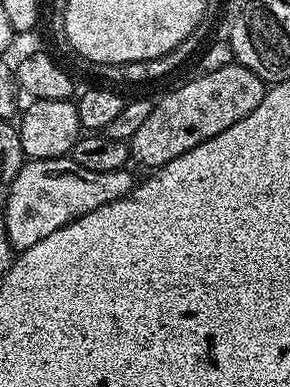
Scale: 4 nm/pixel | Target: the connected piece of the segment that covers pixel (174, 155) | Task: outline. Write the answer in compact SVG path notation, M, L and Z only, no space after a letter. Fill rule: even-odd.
M231 64L196 75L193 81L172 89L159 102L153 104L146 123L134 131L130 142L130 153L140 165L149 165L155 171L160 166L170 163L170 159L178 159L190 147L198 147L198 143L206 143L206 139L214 139L226 127L234 127L238 119L246 119L258 103L262 103L266 92L266 83L254 71L238 64Z

